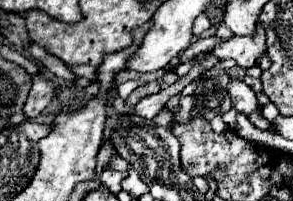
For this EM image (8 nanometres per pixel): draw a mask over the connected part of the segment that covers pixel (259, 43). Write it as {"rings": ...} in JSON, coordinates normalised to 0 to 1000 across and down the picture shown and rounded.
{"rings":[[[881,119],[881,169],[867,189],[826,189],[826,179],[792,179],[744,219],[724,249],[744,289],[792,289],[805,318],[833,348],[881,328],[887,289],[908,269],[908,169],[901,139]]]}

